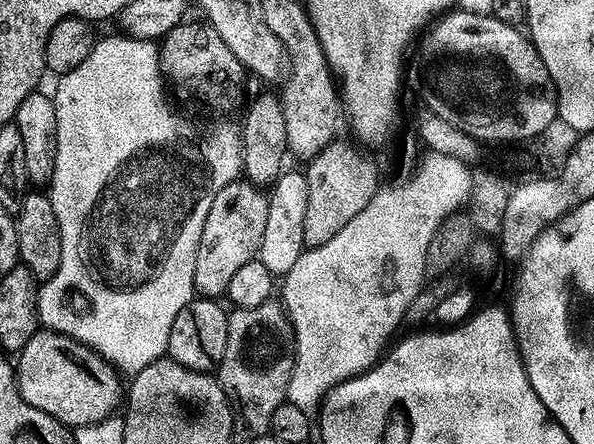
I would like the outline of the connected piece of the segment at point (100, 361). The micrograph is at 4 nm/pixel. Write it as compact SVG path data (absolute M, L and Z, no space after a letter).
M40 328L17 354L19 395L68 428L91 426L112 417L125 398L122 380L120 371L94 347L55 330Z

